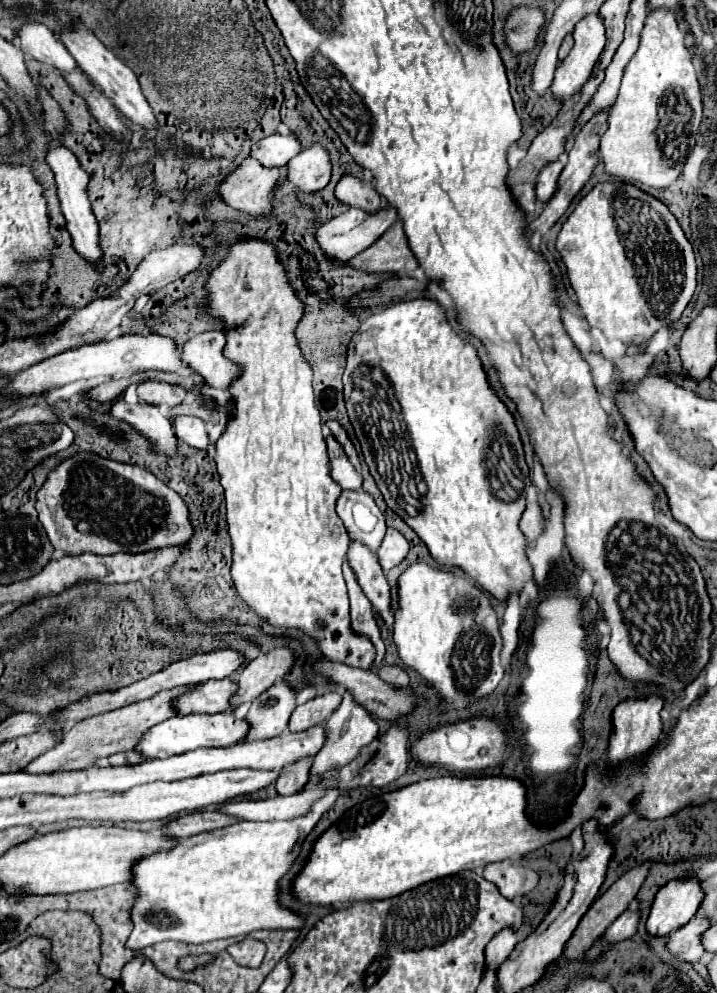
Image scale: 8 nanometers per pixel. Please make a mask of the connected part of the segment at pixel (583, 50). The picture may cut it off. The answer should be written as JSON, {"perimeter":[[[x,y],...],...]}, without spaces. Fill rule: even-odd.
{"perimeter":[[[599,13],[583,17],[575,27],[573,37],[575,45],[555,69],[555,77],[551,83],[553,97],[559,103],[581,93],[605,47],[605,27]]]}

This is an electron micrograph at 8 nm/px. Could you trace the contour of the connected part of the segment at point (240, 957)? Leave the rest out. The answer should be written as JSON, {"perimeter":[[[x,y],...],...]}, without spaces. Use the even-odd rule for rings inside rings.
{"perimeter":[[[247,936],[243,941],[230,945],[227,951],[239,965],[257,968],[264,959],[266,946],[263,942]]]}

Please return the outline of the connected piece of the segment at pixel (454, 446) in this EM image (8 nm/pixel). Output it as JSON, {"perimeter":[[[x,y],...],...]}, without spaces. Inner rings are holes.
{"perimeter":[[[415,299],[369,317],[351,339],[347,365],[375,365],[387,377],[391,393],[395,393],[395,401],[403,409],[407,433],[411,433],[415,461],[395,465],[391,477],[373,477],[387,507],[417,533],[435,563],[459,567],[499,601],[521,595],[525,583],[533,581],[533,569],[525,551],[527,539],[519,529],[519,519],[525,511],[525,489],[531,483],[529,467],[513,415],[487,385],[475,347],[461,333],[453,331],[439,303]]]}

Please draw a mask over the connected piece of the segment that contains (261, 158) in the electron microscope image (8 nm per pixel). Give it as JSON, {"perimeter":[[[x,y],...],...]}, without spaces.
{"perimeter":[[[275,133],[257,141],[251,149],[251,157],[255,157],[263,167],[285,167],[291,157],[301,153],[301,149],[303,145],[295,133]]]}

